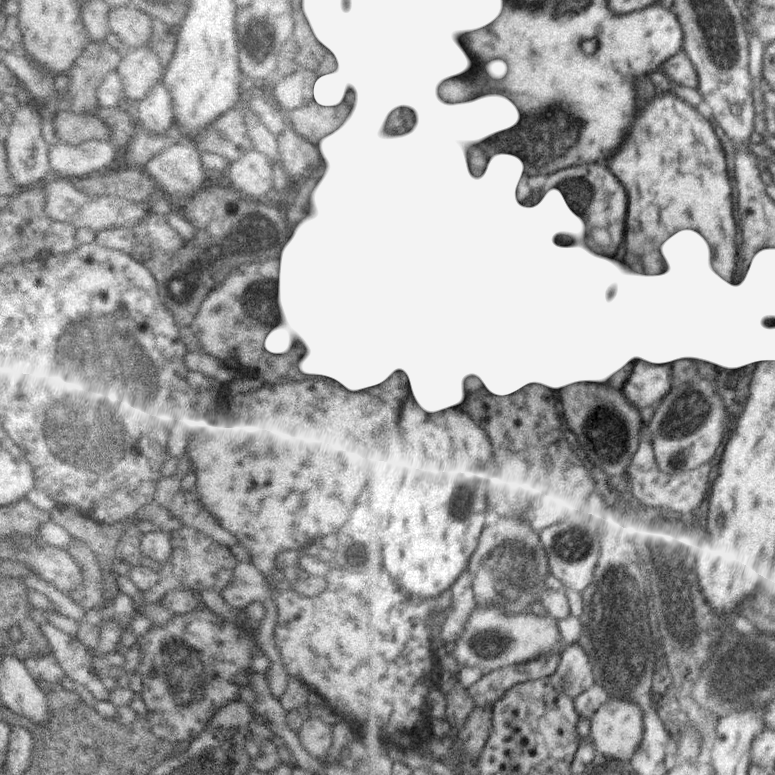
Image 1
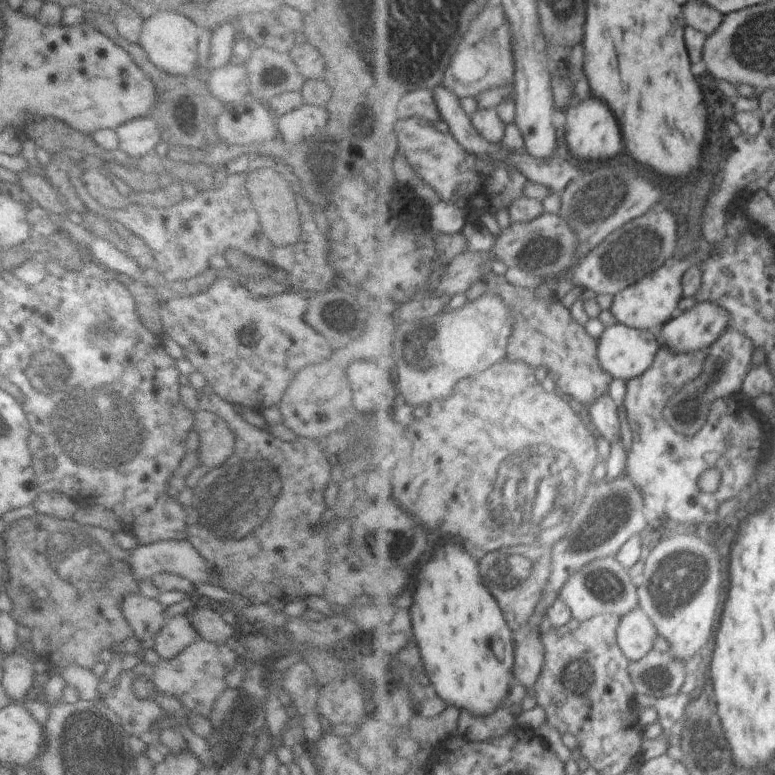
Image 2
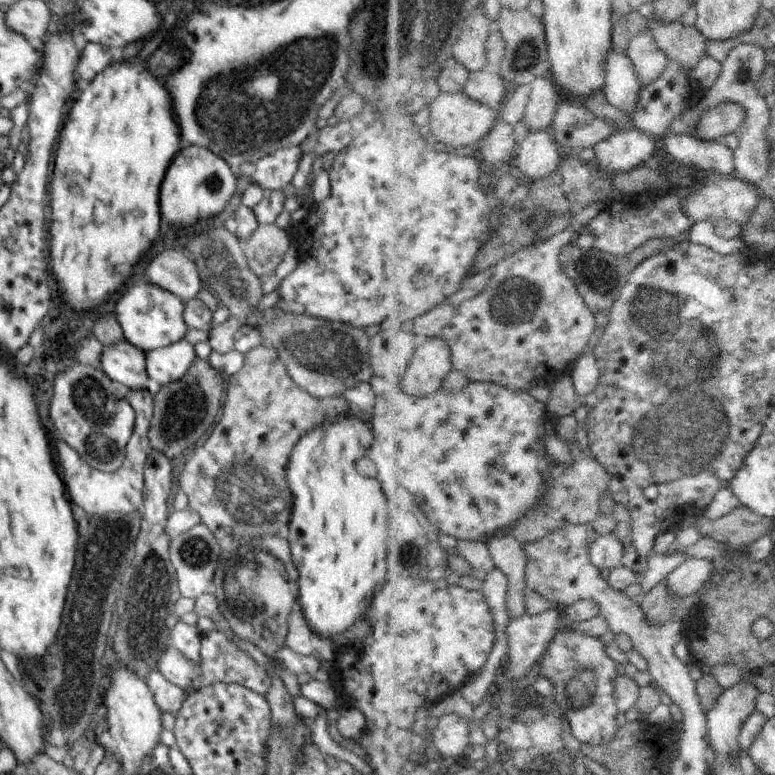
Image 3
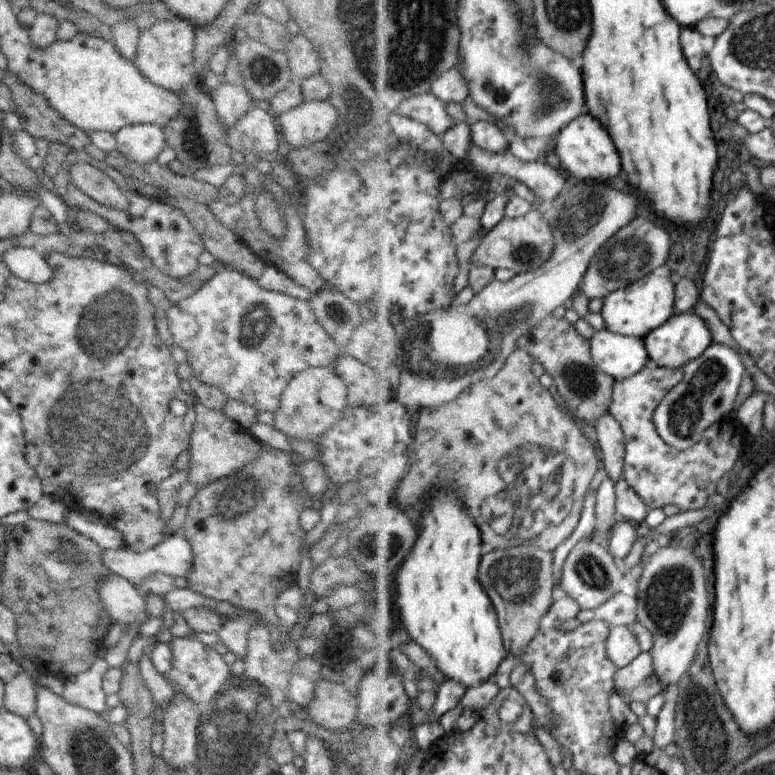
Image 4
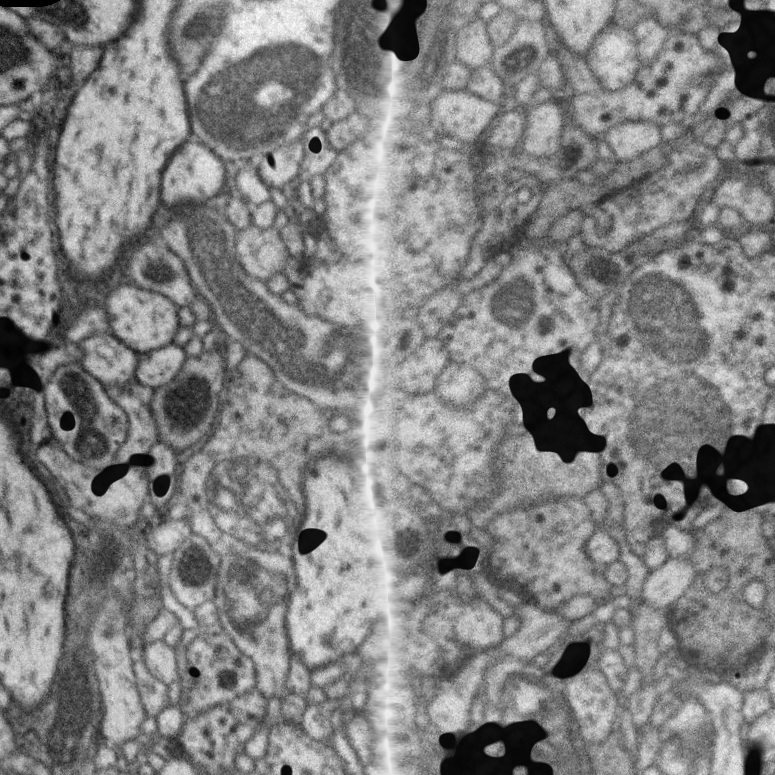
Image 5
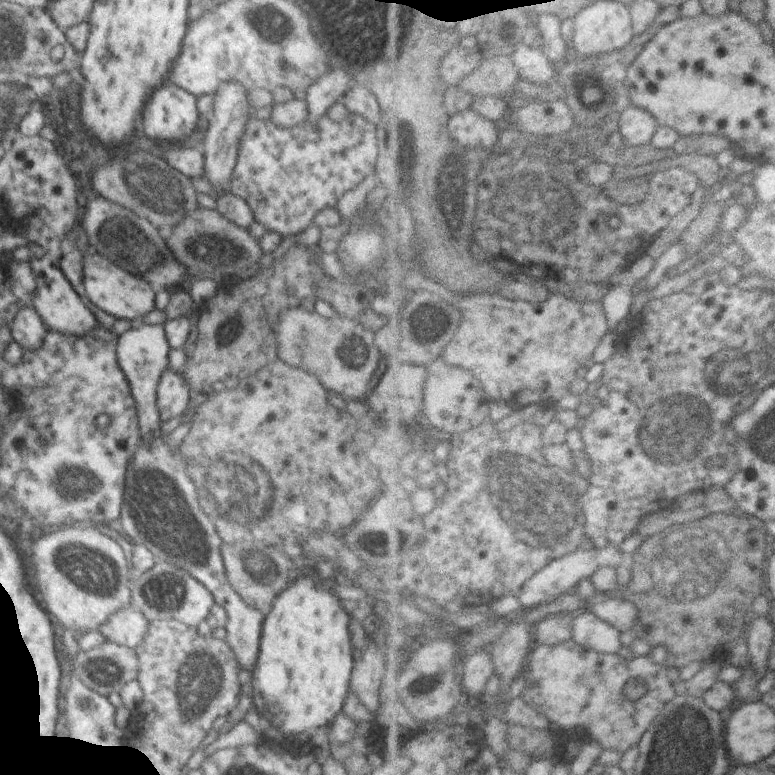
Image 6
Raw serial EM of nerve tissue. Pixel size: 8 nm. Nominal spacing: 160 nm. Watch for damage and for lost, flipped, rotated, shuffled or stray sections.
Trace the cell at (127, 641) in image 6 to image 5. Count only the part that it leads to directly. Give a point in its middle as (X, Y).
(161, 661)

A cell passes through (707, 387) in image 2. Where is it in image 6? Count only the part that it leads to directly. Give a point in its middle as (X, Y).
(28, 330)

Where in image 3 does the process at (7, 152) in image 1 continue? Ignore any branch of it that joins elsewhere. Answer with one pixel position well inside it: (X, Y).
(738, 82)

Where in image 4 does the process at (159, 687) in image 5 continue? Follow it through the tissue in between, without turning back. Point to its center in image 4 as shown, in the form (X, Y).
(636, 683)

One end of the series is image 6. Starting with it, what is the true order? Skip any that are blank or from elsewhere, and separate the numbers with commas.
6, 2, 4, 5, 3, 1

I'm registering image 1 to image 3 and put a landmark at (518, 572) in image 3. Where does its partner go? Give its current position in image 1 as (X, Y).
(247, 569)

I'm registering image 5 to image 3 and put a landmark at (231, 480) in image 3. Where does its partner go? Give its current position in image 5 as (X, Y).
(231, 488)

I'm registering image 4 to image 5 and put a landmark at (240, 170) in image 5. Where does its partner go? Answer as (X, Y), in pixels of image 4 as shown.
(534, 162)

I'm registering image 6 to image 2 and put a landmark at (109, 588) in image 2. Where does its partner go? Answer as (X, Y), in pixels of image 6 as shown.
(665, 588)

